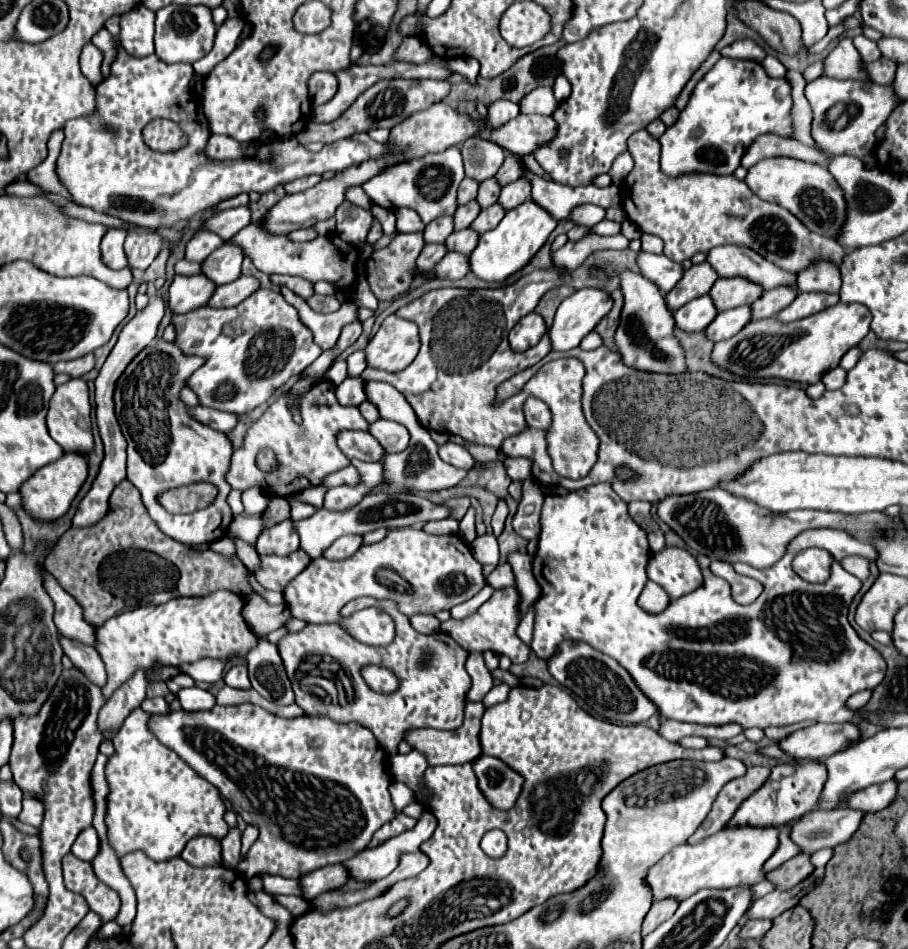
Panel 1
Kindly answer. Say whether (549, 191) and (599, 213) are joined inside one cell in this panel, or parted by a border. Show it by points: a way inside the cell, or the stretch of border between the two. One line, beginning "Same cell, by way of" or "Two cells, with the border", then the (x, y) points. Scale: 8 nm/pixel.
Two cells, with the border (560, 222), (561, 220), (568, 219), (571, 210), (581, 204), (595, 204), (606, 210)

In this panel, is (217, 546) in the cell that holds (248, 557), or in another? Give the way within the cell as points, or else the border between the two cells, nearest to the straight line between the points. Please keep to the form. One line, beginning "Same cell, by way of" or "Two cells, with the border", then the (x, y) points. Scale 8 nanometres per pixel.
Two cells, with the border (228, 536), (232, 540), (232, 543), (235, 544), (236, 558)

